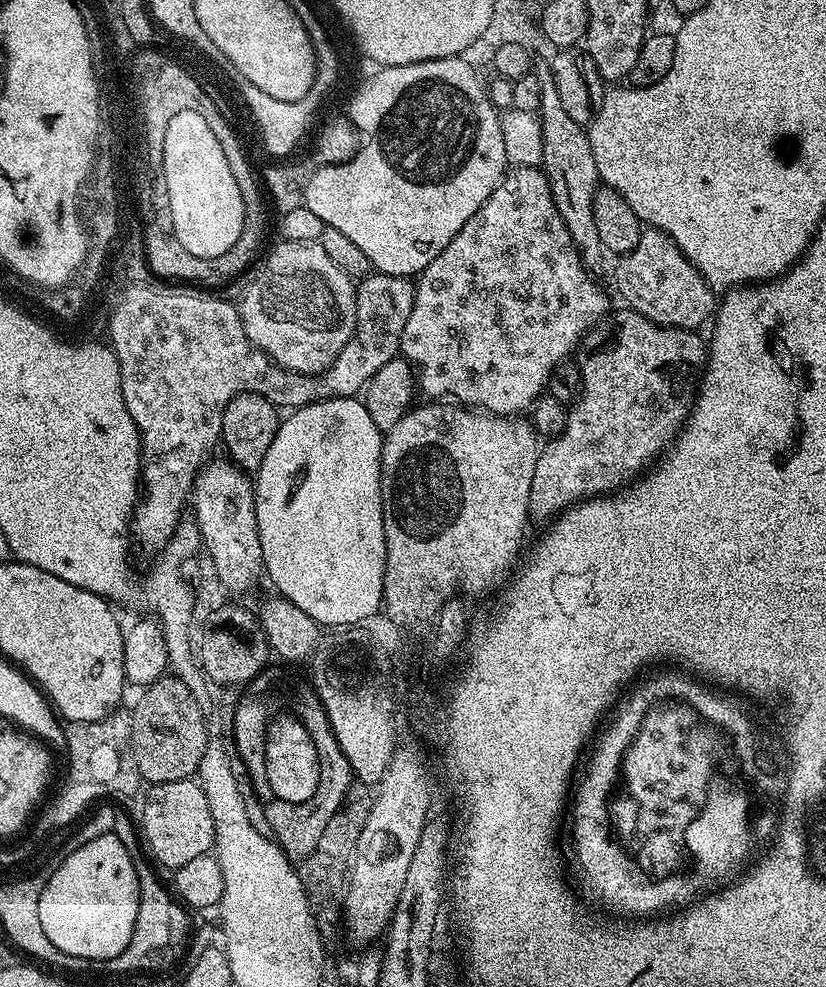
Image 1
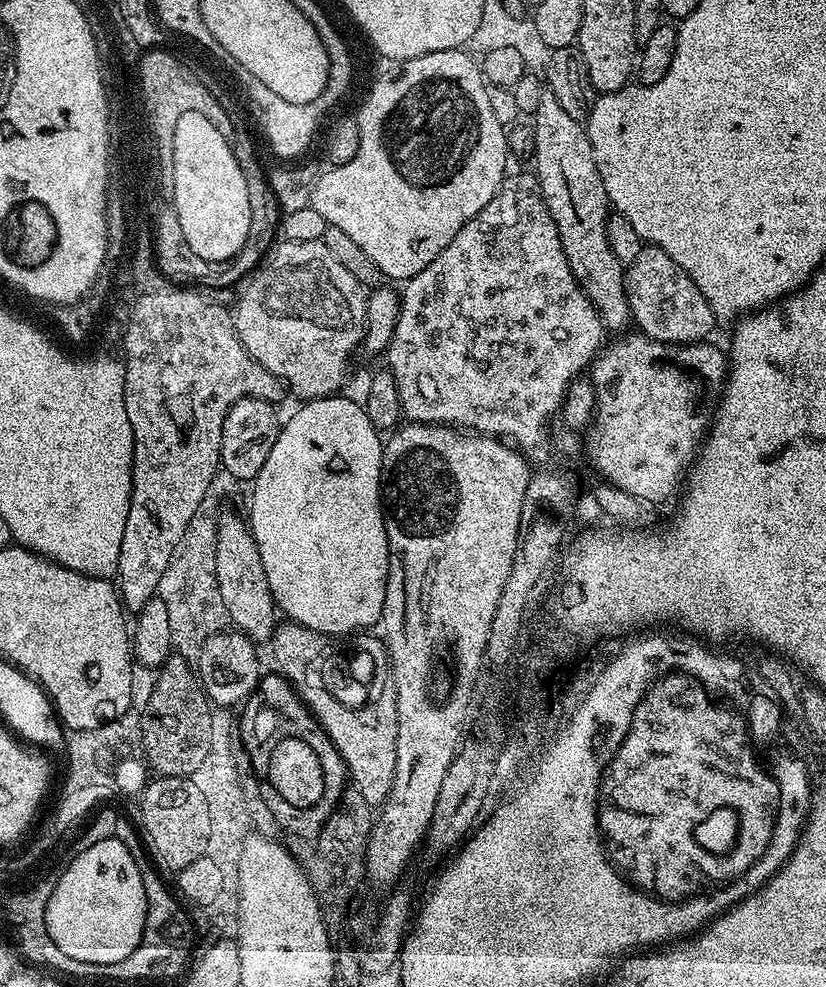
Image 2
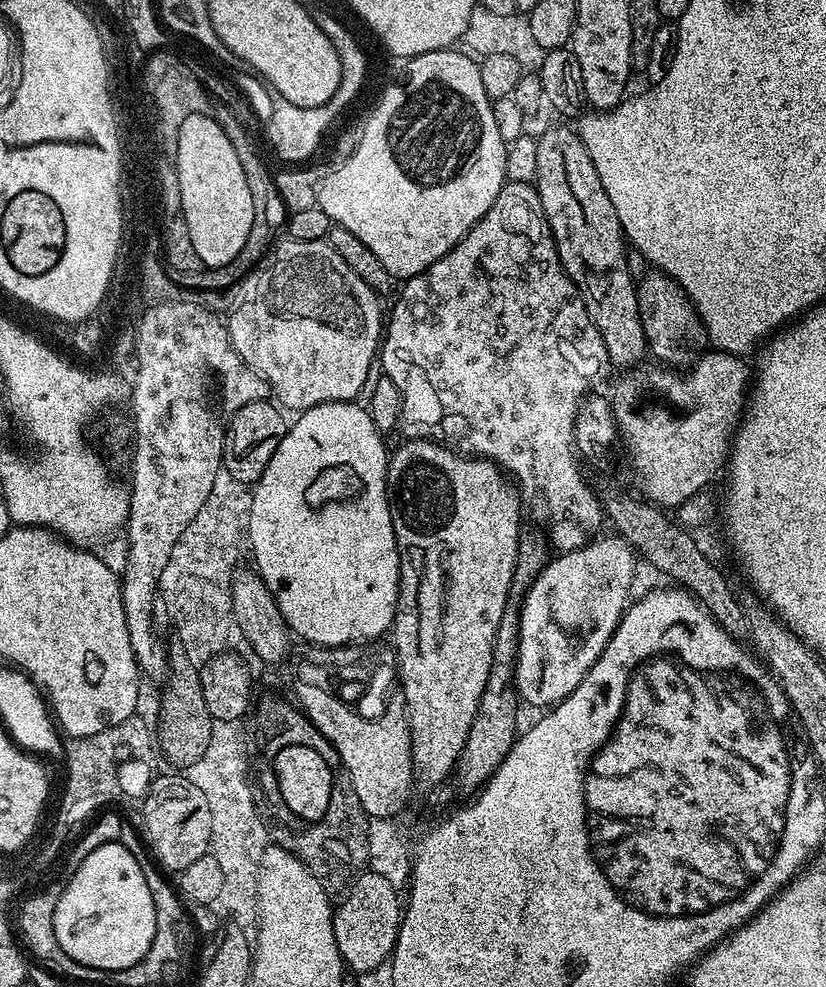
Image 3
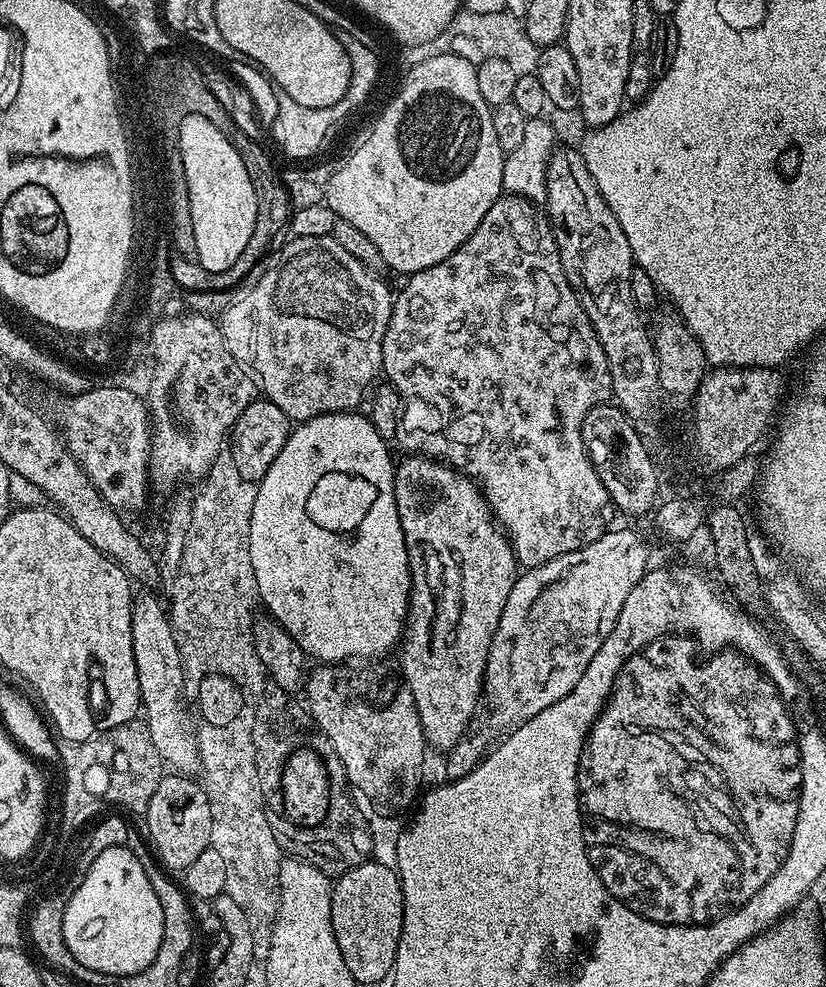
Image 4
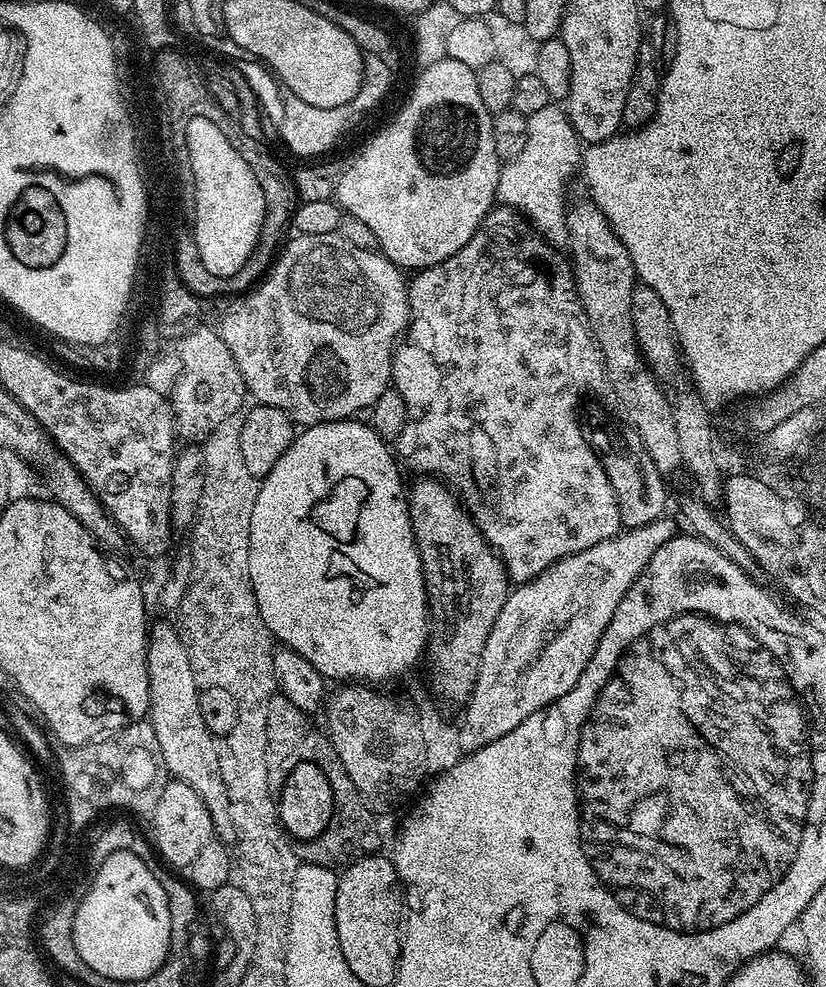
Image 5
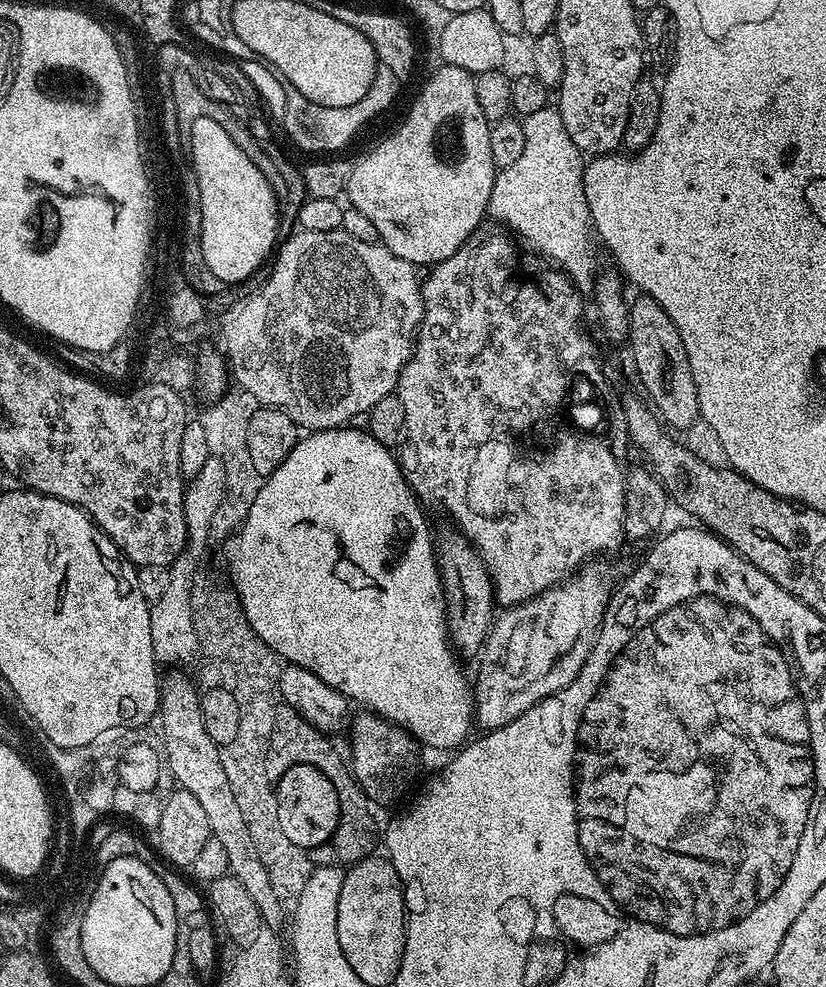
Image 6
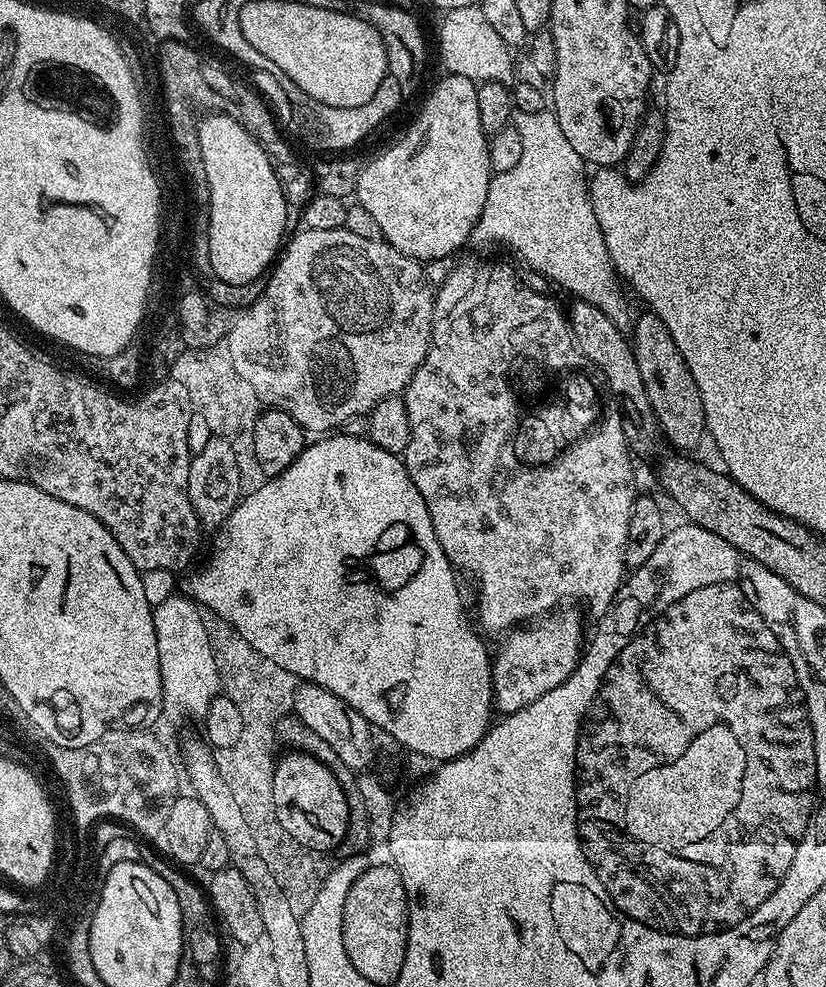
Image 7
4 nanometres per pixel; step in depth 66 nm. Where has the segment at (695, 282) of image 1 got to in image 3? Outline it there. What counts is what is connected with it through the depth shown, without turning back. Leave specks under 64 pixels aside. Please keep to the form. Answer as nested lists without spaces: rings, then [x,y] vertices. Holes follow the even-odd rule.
[[[652,270],[639,282],[636,296],[642,330],[645,331],[648,343],[647,351],[652,356],[656,355],[661,365],[671,366],[676,370],[695,364],[704,355],[710,341],[695,306],[688,301],[688,295],[678,286],[678,282],[659,270]]]

